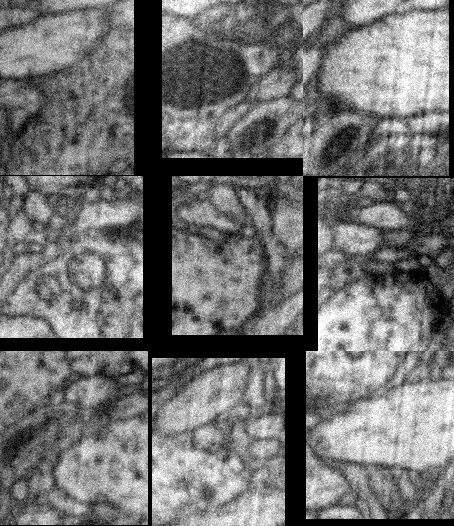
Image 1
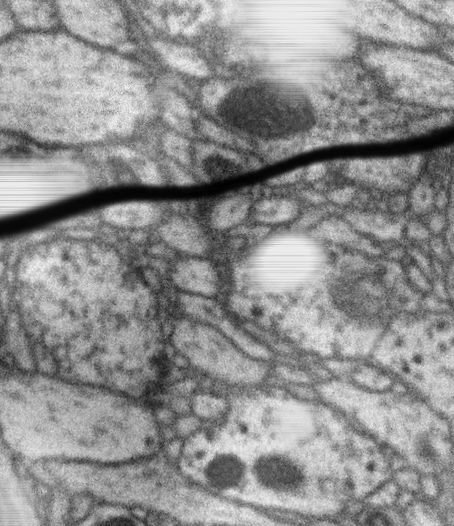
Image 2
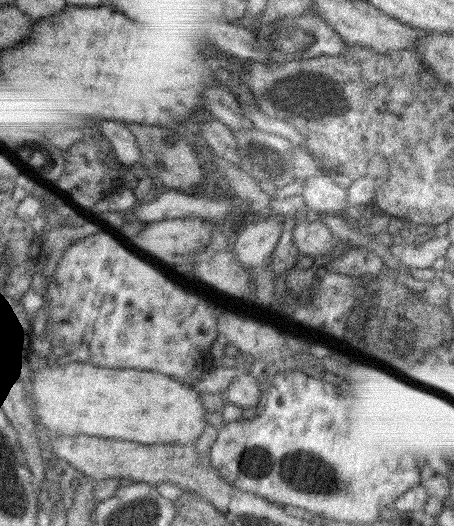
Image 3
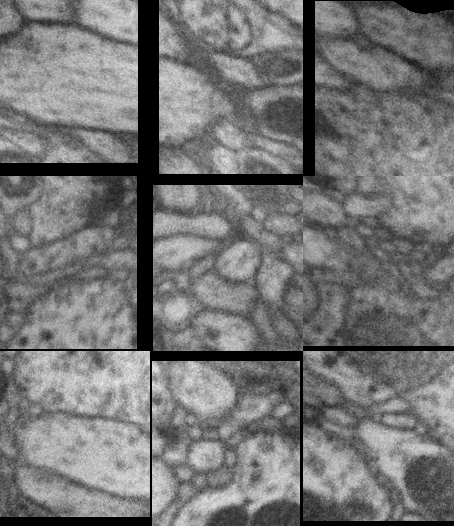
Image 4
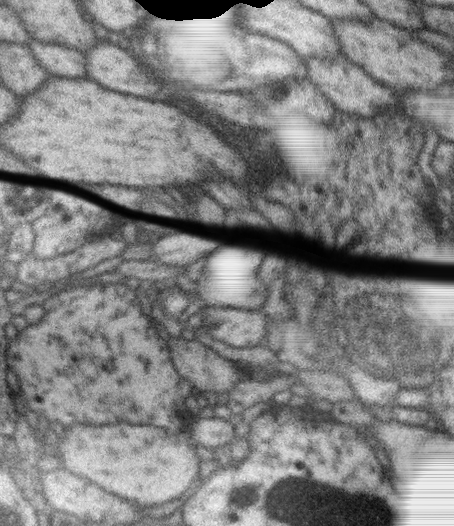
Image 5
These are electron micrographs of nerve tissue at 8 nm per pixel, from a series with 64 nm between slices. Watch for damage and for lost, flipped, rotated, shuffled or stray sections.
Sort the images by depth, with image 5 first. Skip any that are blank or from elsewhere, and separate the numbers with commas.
5, 4, 3, 2, 1

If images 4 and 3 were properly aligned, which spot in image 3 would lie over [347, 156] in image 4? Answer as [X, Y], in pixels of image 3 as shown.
[349, 131]

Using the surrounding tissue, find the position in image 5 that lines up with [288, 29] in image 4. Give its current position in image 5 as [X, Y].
[274, 50]

